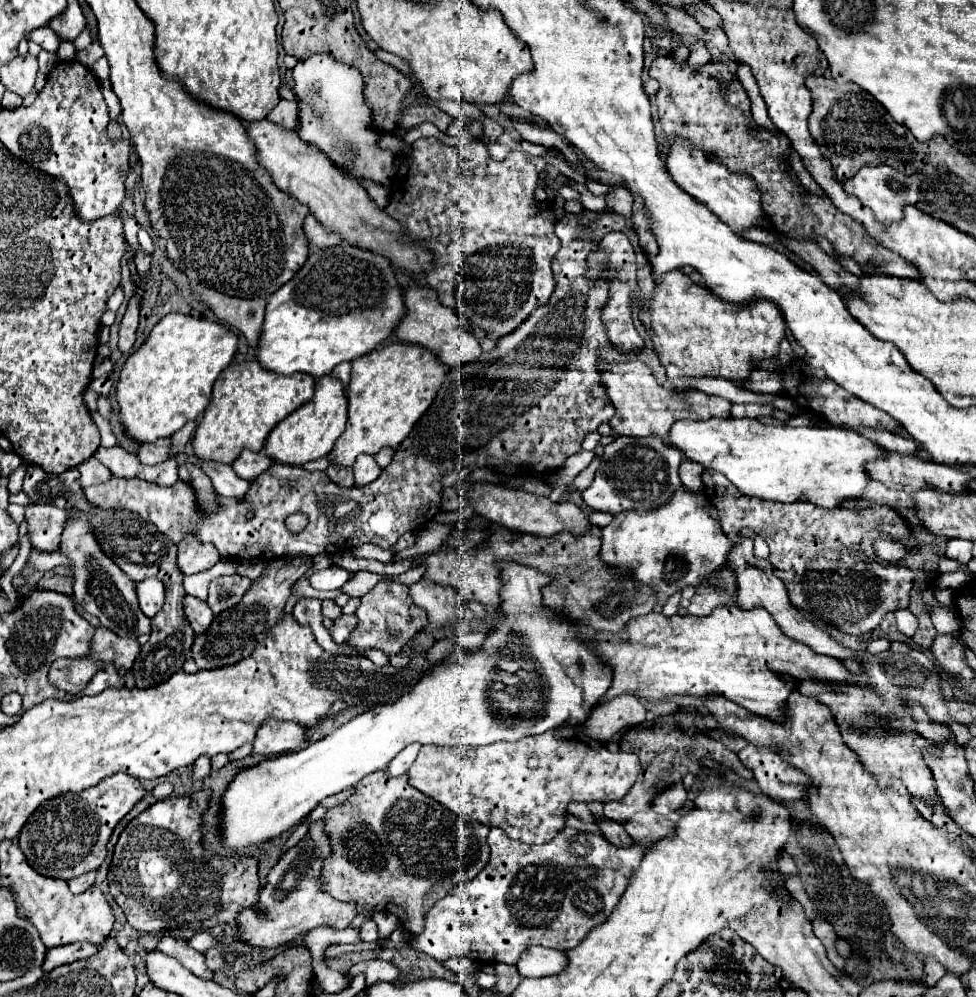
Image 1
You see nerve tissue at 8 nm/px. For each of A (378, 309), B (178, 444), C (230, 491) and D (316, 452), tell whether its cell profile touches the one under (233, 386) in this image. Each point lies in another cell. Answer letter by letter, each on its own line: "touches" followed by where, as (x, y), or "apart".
A: touches (283, 373)
B: touches (193, 432)
C: touches (216, 461)
D: touches (290, 413)

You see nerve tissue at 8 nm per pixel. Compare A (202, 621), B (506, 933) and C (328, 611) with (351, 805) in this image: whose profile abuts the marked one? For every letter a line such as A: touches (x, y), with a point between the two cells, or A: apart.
A: apart
B: touches (458, 885)
C: apart

